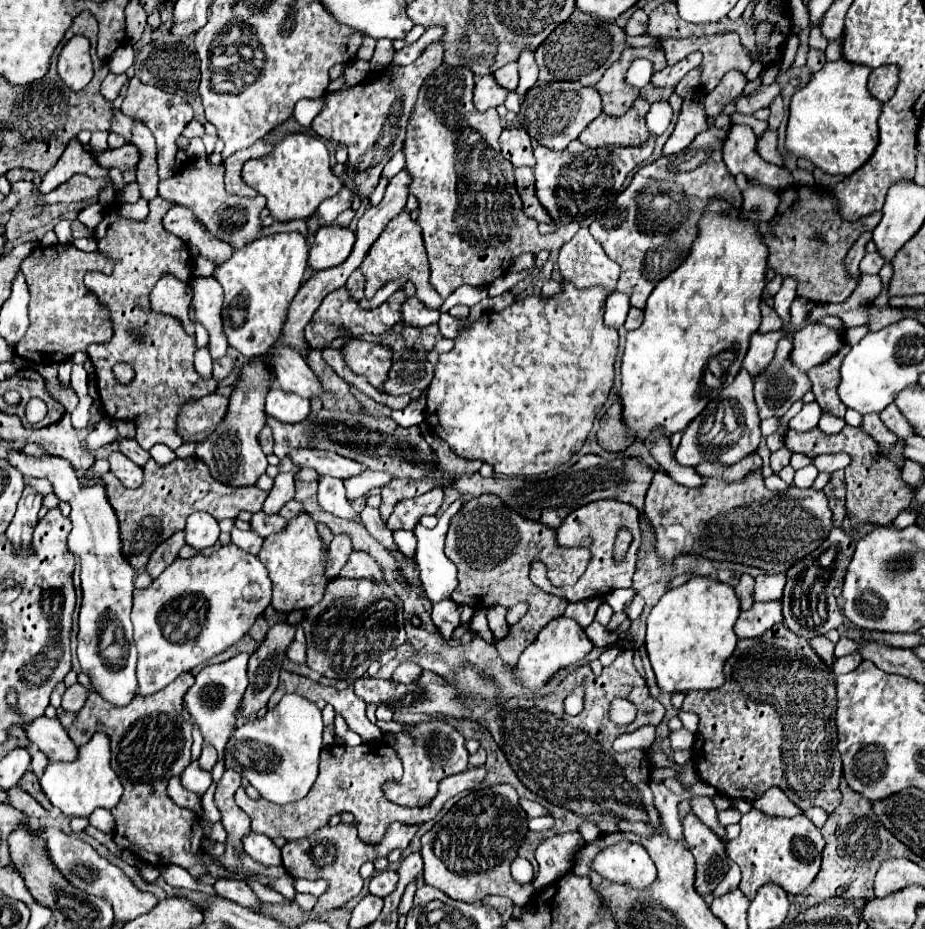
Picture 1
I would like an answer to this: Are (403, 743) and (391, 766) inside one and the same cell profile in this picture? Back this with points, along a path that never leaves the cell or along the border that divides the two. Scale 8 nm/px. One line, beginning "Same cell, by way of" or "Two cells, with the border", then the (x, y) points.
Two cells, with the border (385, 746), (393, 747), (394, 751), (397, 751), (402, 760), (404, 772), (400, 779), (386, 781), (382, 785), (381, 789), (384, 793)

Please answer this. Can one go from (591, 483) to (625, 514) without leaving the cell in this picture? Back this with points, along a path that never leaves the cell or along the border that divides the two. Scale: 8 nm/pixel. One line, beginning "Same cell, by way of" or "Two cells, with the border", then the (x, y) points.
Two cells, with the border (556, 529), (571, 512), (574, 512), (574, 509), (595, 500), (620, 500), (621, 502), (632, 504), (641, 512)

